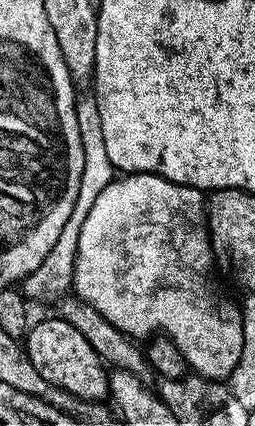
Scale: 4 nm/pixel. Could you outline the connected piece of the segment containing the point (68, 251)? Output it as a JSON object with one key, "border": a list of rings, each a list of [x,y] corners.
{"border":[[[80,96],[75,102],[75,132],[81,135],[81,151],[83,152],[83,166],[81,167],[81,187],[75,189],[73,211],[65,219],[65,227],[59,229],[57,243],[51,245],[49,255],[37,267],[35,272],[27,278],[26,288],[31,288],[30,296],[58,298],[72,288],[75,279],[75,264],[77,263],[77,243],[81,239],[81,227],[89,216],[93,203],[111,181],[116,180],[117,171],[113,163],[109,163],[109,155],[105,151],[105,135],[101,132],[101,111],[97,107],[94,96]]]}

